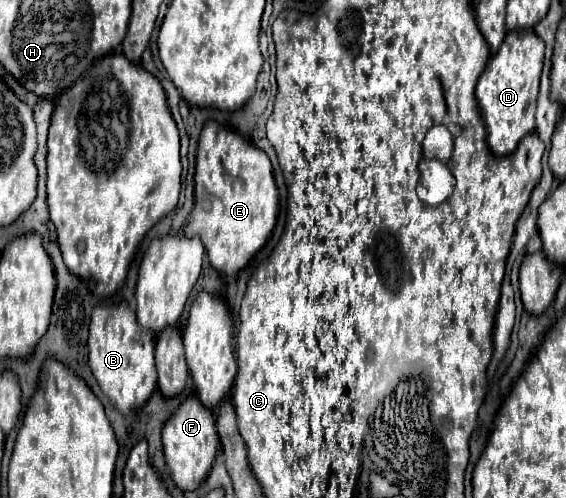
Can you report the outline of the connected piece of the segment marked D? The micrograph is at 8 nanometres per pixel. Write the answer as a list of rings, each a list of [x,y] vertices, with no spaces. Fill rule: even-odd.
[[[531,30],[507,32],[497,54],[485,64],[477,82],[477,102],[487,122],[487,136],[493,154],[511,154],[519,140],[535,130],[535,102],[539,94],[539,78],[543,70],[543,40]]]

